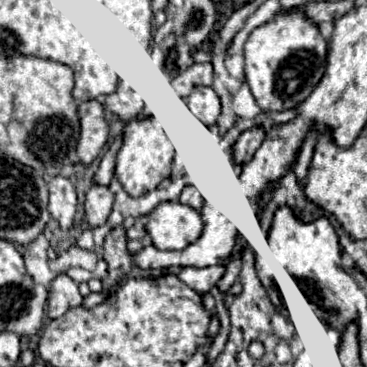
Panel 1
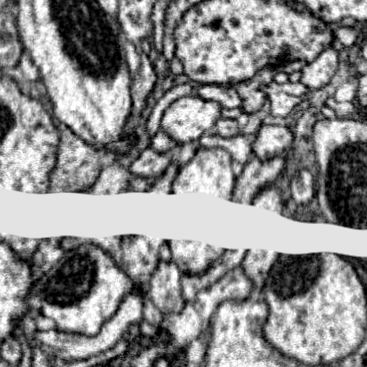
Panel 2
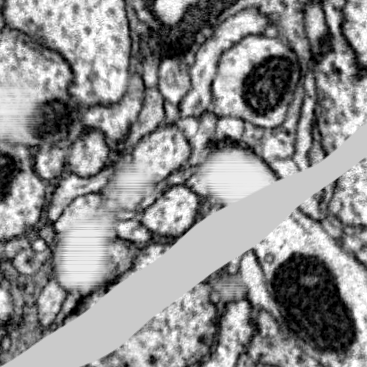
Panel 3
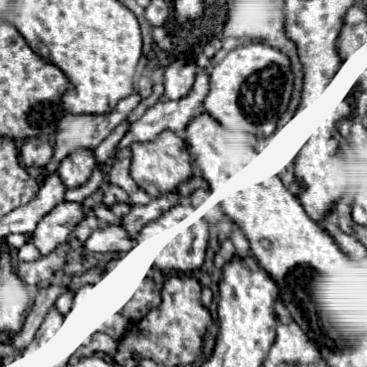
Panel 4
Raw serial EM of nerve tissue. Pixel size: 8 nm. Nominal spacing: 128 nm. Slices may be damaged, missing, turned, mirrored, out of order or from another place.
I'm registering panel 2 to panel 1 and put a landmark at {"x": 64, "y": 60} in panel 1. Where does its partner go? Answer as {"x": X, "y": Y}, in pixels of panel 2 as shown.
{"x": 266, "y": 353}

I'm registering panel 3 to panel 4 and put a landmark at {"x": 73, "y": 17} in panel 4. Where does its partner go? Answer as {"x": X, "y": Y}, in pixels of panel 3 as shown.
{"x": 71, "y": 11}

